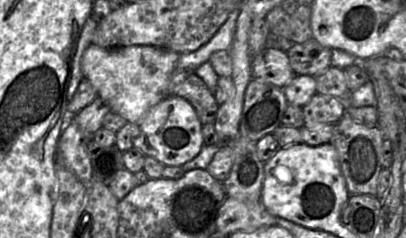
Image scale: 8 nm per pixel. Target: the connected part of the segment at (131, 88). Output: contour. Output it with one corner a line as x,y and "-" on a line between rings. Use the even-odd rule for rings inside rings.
90,45
82,55
81,69
111,112
119,114
129,123
140,123
144,115
167,94
171,75
179,54
151,45
132,45
105,49

